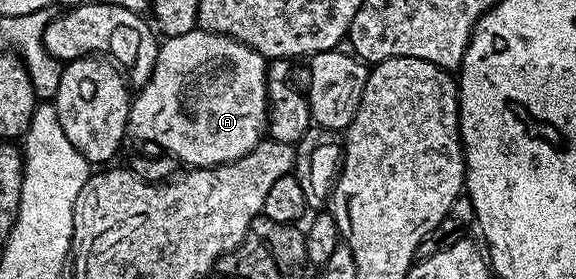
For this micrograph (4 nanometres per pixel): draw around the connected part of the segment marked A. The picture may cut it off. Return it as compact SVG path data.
M195 28L184 36L166 38L159 45L152 76L133 95L129 133L146 142L155 142L159 151L173 156L190 168L223 166L240 160L266 134L266 68L268 60L260 52L226 34Z

